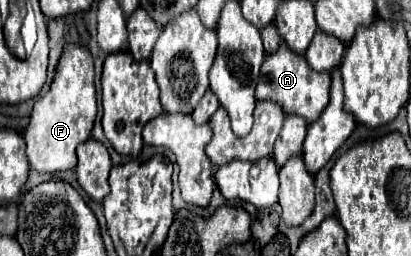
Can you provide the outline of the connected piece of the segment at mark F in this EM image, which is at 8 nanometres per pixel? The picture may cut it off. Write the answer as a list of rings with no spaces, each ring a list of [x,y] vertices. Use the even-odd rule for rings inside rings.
[[[66,45],[50,91],[34,103],[30,125],[24,133],[30,167],[38,173],[58,173],[76,167],[76,147],[90,137],[96,119],[96,89],[92,55],[82,45]]]

